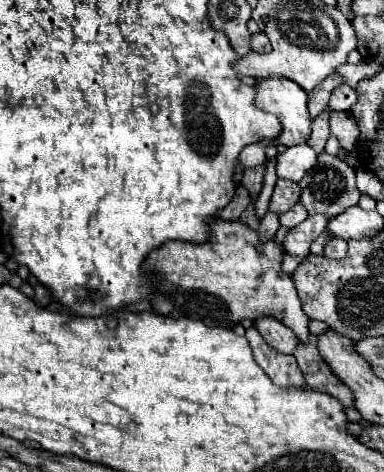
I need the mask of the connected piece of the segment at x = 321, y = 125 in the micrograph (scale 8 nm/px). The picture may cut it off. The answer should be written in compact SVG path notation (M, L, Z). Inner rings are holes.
M327 108L319 118L313 120L313 132L311 132L311 136L309 136L309 146L311 146L317 154L323 152L325 142L327 142L327 138L329 138L329 114L327 114L327 112L331 112L331 110Z

